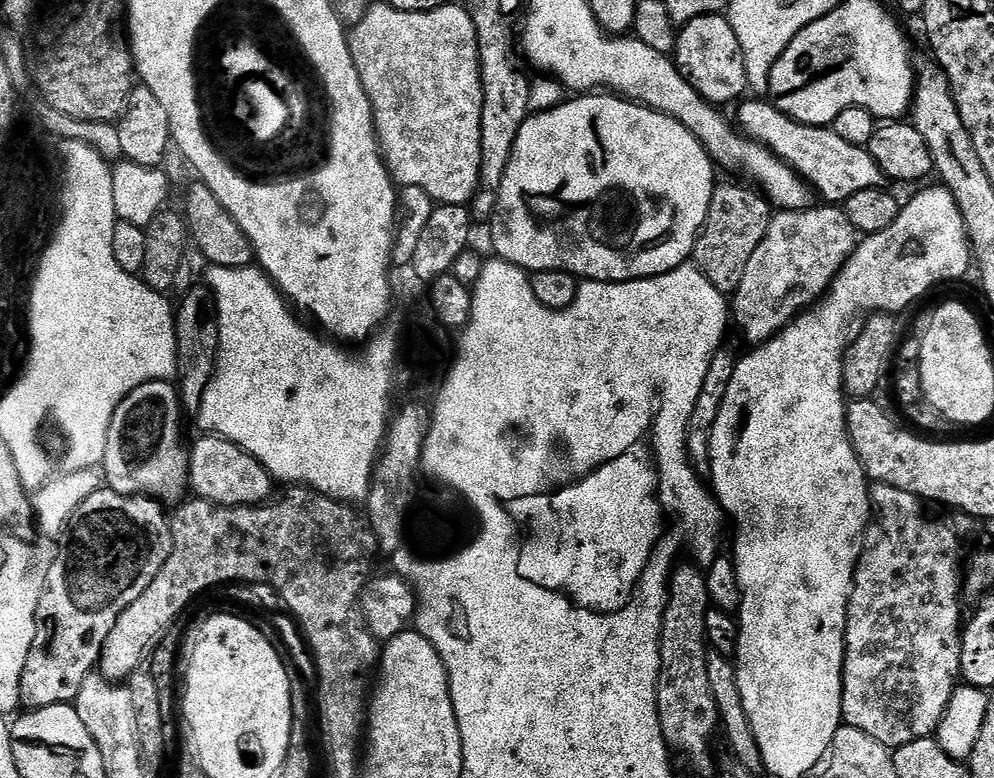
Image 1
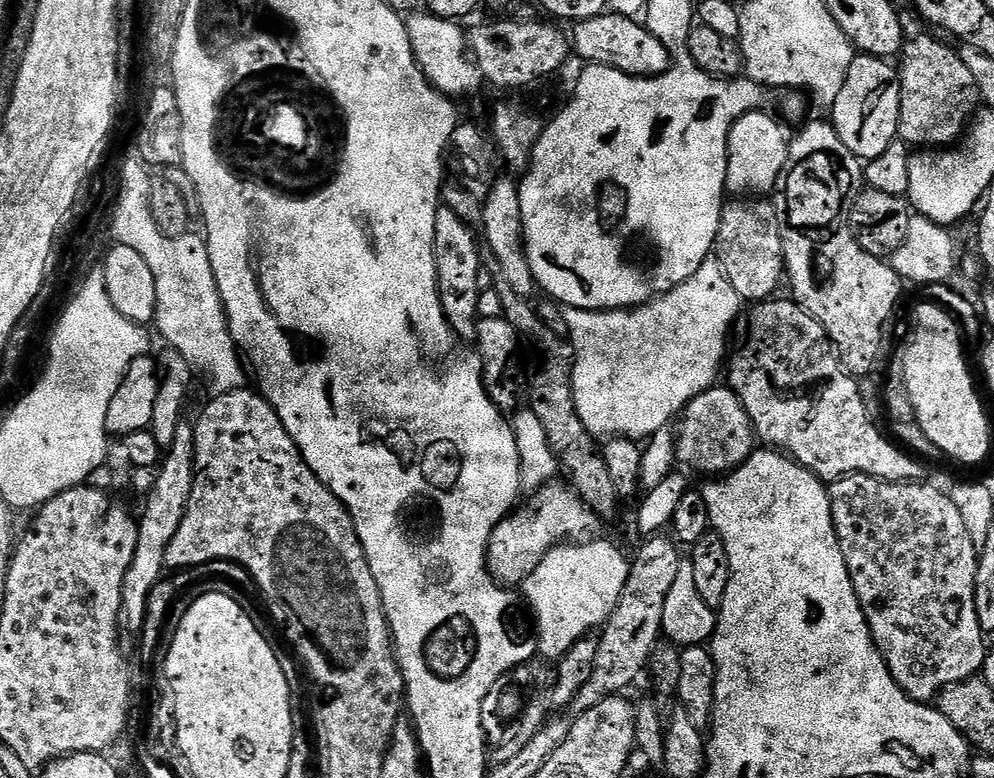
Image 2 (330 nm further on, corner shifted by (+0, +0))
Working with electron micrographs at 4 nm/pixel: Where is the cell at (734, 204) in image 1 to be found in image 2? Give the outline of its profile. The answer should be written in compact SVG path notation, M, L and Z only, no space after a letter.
M732 198L720 212L714 258L722 266L730 286L738 290L741 301L763 302L775 297L786 280L782 230L776 205L768 198Z

